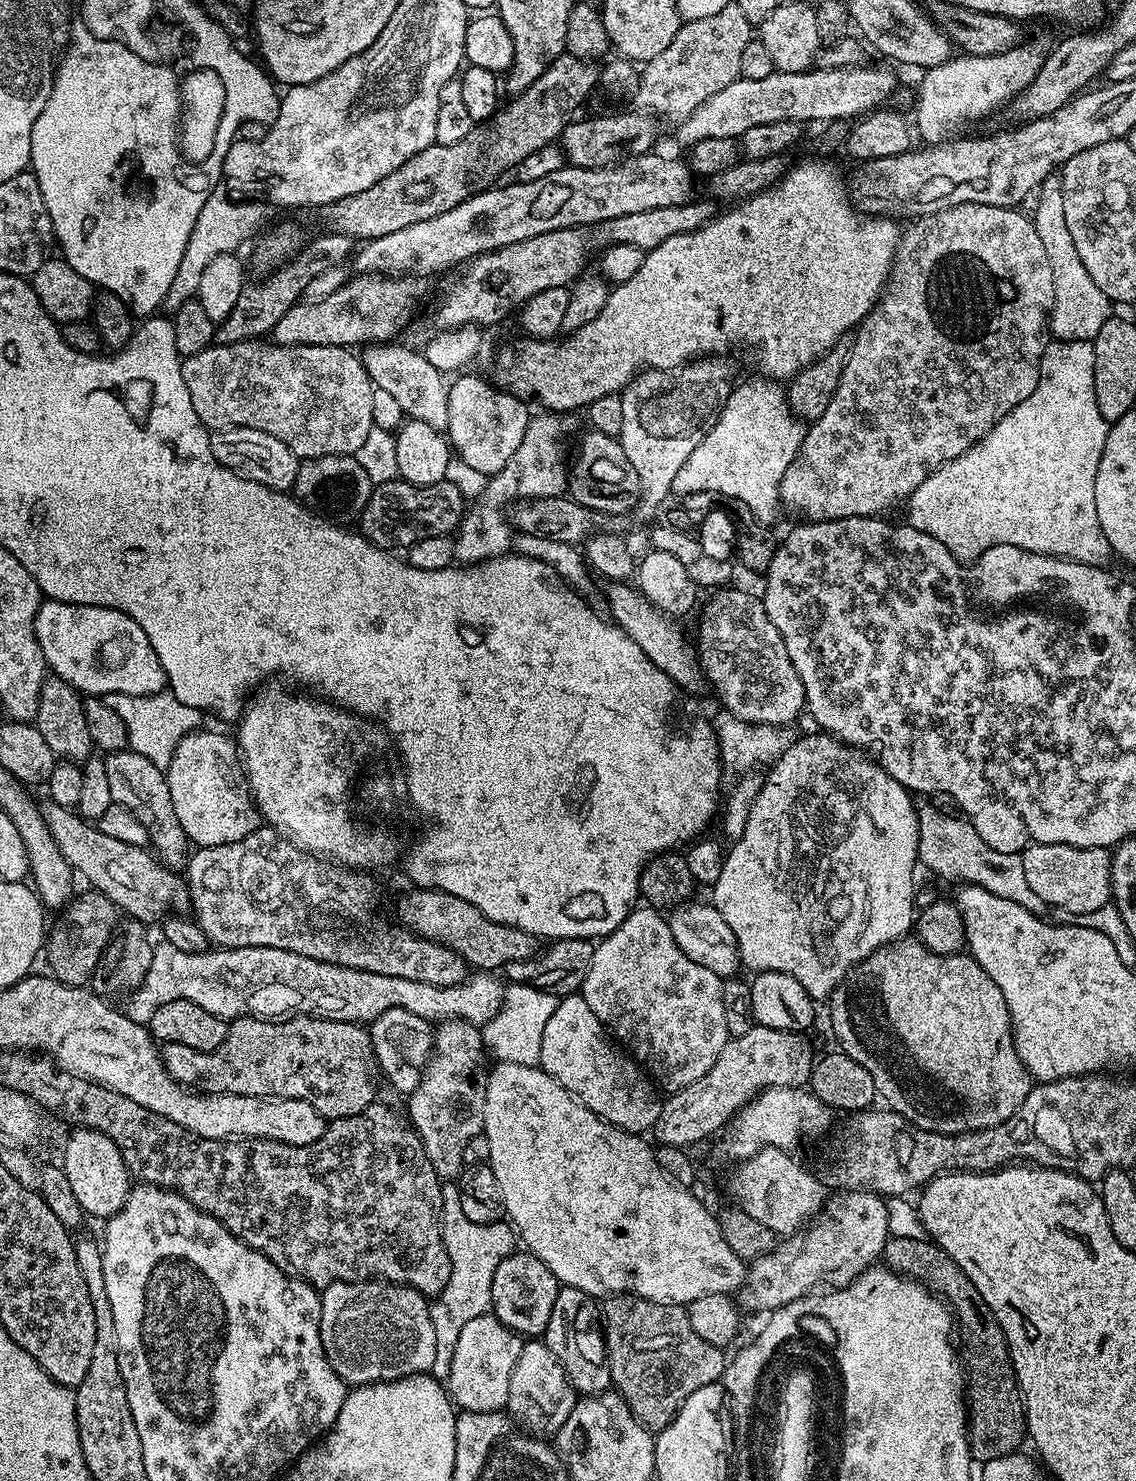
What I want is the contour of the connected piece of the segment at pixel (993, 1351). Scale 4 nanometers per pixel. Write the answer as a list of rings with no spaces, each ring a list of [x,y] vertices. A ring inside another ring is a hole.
[[[889,1237],[882,1256],[887,1267],[893,1271],[918,1280],[937,1295],[943,1296],[953,1311],[965,1367],[969,1448],[973,1459],[983,1464],[1019,1451],[1022,1440],[1027,1437],[1024,1400],[1017,1386],[1005,1331],[999,1326],[977,1286],[958,1266],[958,1262],[950,1258],[935,1241],[925,1237]]]

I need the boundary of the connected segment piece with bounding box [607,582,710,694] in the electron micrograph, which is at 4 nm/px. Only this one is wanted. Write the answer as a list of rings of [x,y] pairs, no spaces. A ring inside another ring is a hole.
[[[612,582],[608,588],[608,608],[611,619],[623,630],[658,666],[658,670],[665,672],[667,676],[676,683],[677,688],[688,694],[697,694],[704,687],[709,687],[710,681],[703,668],[700,667],[697,649],[690,641],[684,637],[684,632],[679,628],[677,621],[673,617],[663,613],[659,608],[655,608],[644,595],[639,587],[631,586],[624,582]]]

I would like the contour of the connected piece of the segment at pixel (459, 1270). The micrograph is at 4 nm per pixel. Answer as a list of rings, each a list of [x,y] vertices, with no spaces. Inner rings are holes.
[[[446,1182],[441,1188],[443,1190],[441,1224],[443,1244],[450,1254],[450,1282],[446,1282],[438,1299],[431,1305],[436,1347],[431,1375],[444,1382],[450,1374],[450,1362],[454,1358],[454,1346],[458,1346],[458,1334],[462,1334],[462,1326],[466,1326],[466,1322],[470,1322],[473,1318],[485,1315],[491,1309],[491,1282],[494,1279],[494,1270],[503,1259],[515,1251],[516,1232],[511,1223],[504,1220],[494,1223],[472,1222],[462,1210],[459,1185]]]

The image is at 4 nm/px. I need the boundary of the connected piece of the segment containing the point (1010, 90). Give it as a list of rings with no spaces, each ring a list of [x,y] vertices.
[[[1032,40],[1029,42],[1029,44],[1027,44],[1027,42],[1021,42],[1019,44],[1015,44],[1010,50],[1006,50],[1005,52],[998,54],[990,54],[989,56],[969,56],[967,54],[956,54],[953,55],[952,59],[942,62],[942,66],[934,66],[933,68],[927,69],[927,71],[921,75],[924,77],[922,77],[920,80],[920,93],[918,93],[916,96],[916,120],[914,116],[914,128],[918,133],[919,139],[921,136],[921,138],[924,139],[921,141],[927,142],[928,144],[939,144],[949,138],[955,137],[957,134],[963,133],[960,131],[962,131],[967,124],[972,124],[975,122],[975,120],[986,119],[991,112],[998,111],[1000,107],[1001,111],[1001,109],[1011,102],[1013,98],[1018,95],[1018,93],[1028,88],[1030,86],[1030,82],[1034,82],[1034,78],[1038,74],[1038,70],[1044,64],[1045,55],[1046,48],[1043,48],[1038,41]]]

